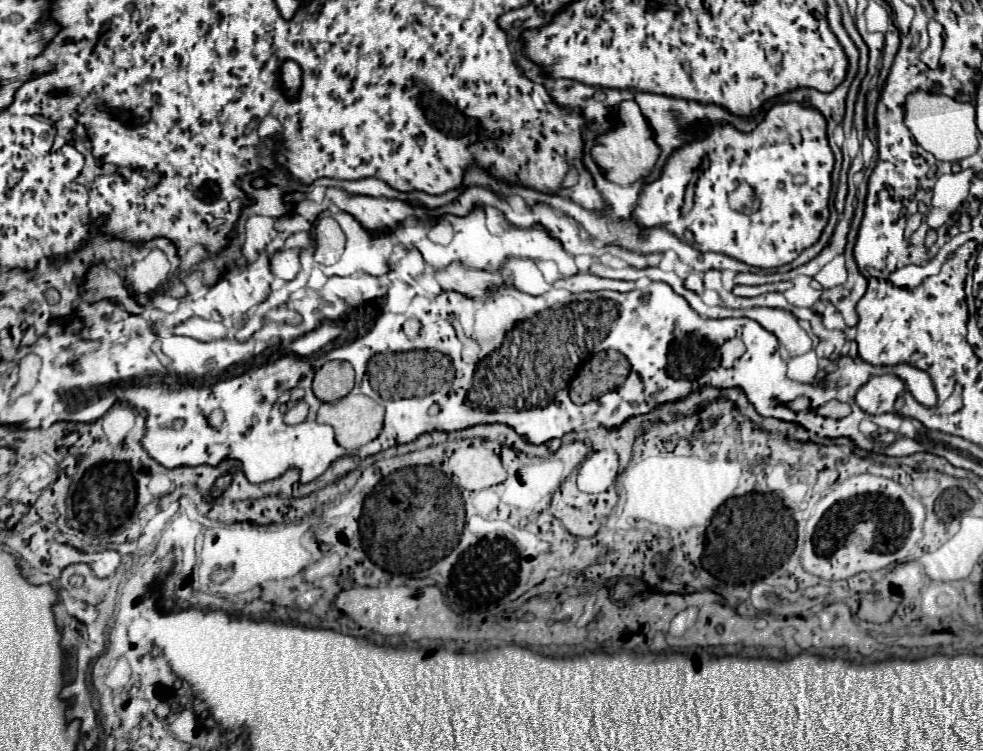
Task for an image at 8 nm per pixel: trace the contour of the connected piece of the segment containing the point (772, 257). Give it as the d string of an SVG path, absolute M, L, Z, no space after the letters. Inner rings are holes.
M792 101L776 103L766 111L762 123L758 123L756 129L750 133L742 133L730 123L712 123L708 127L694 123L690 131L700 133L704 137L698 137L674 149L672 155L666 159L662 175L652 183L644 183L640 189L638 203L632 211L632 221L642 229L642 235L646 235L652 227L662 227L668 233L682 239L684 229L690 229L694 233L694 245L700 251L726 253L742 263L748 263L752 267L762 267L762 269L790 263L806 247L818 241L830 215L828 211L828 199L832 189L830 173L834 167L834 155L826 139L826 119L818 109L804 107ZM796 175L804 175L806 183L796 185L794 183ZM692 181L694 181L694 205L688 215L682 215L680 209L684 203L684 193ZM742 181L746 181L758 193L758 199L760 199L758 211L752 215L734 211L728 205L728 193L734 191Z

